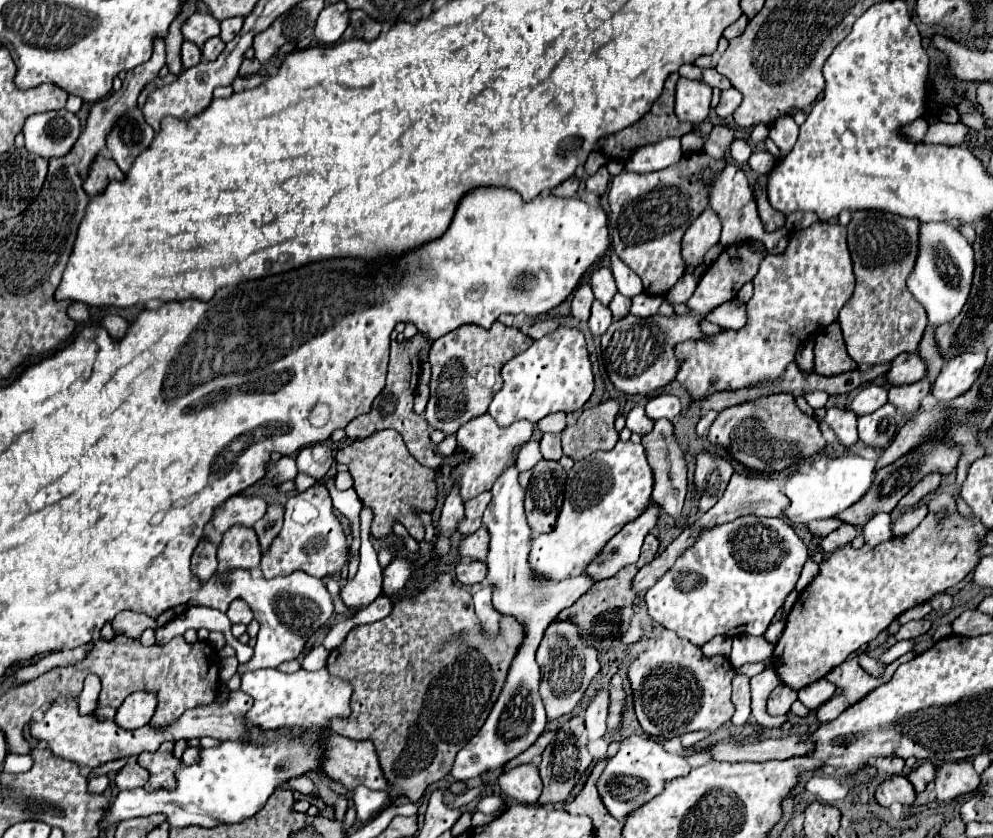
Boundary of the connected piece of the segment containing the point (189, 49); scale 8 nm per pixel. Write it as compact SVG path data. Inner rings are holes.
M184 41L182 43L182 65L184 69L190 69L194 65L198 65L202 59L202 51L198 45L194 45L192 41Z

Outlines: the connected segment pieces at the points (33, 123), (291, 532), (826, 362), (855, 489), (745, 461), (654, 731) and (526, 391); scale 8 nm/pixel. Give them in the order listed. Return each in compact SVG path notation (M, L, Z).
M66 109L30 115L24 125L26 149L44 159L64 157L74 147L80 131L80 119Z
M310 487L304 493L298 493L286 501L284 527L270 545L270 551L262 557L262 571L266 579L286 577L294 571L304 571L312 577L326 579L334 573L340 573L350 565L350 547L346 531L338 521L332 499L326 487Z
M828 325L814 339L814 371L820 375L838 375L854 369L858 369L858 363L854 363L854 359L846 353L840 325Z
M852 453L828 459L826 471L818 471L816 467L810 467L808 471L796 471L786 483L786 495L792 501L792 505L786 511L786 517L794 523L808 523L814 519L836 517L838 513L842 513L868 493L874 477L876 477L876 461L868 461Z
M788 393L760 397L720 411L708 431L708 441L724 447L732 459L762 475L780 473L796 465L798 455L816 455L826 447L818 419L802 413Z
M664 631L650 649L632 661L628 673L636 717L652 737L672 739L692 731L714 733L734 715L731 701L734 669L730 661L724 657L704 657L700 647L682 641L676 633Z
M560 325L554 333L534 341L524 353L516 355L502 367L504 387L494 395L488 413L502 427L518 419L538 423L542 417L564 411L572 413L582 409L594 389L594 375L588 361L584 335L576 327Z

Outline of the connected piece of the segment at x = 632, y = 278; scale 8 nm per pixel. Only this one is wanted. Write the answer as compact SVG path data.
M614 253L610 255L610 261L612 261L612 273L614 273L614 279L616 279L616 287L622 295L626 295L628 299L640 295L644 289L642 289L642 281L640 277L628 269Z

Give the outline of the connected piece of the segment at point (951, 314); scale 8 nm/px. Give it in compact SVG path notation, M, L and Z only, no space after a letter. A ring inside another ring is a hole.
M946 221L920 225L920 255L912 275L908 277L908 289L916 301L926 309L932 327L950 323L966 305L974 277L974 249L962 237L962 233ZM942 261L942 267L938 265Z

